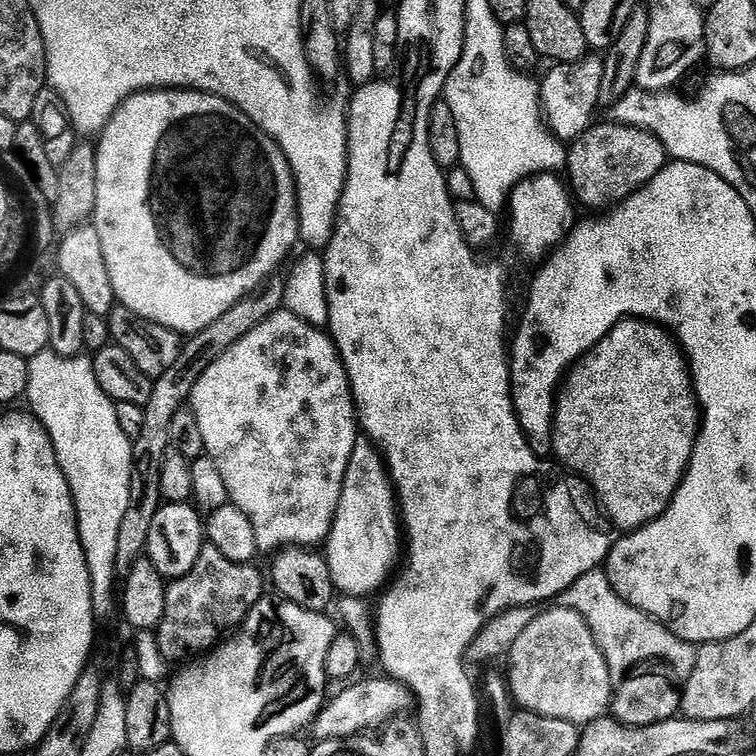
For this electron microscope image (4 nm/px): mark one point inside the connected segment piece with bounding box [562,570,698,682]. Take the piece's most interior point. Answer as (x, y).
(627, 636)

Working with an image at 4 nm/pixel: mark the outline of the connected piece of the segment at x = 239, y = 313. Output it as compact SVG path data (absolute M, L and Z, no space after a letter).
M284 270L273 272L263 284L259 284L254 291L241 298L234 307L226 310L226 314L222 314L222 318L218 318L218 322L210 322L210 326L206 326L206 330L187 337L186 343L181 347L178 362L174 362L174 366L170 366L170 370L166 370L166 374L155 377L152 393L150 394L150 402L143 405L144 422L142 424L142 434L134 441L132 446L132 459L134 461L132 485L130 486L130 502L132 505L128 507L126 518L122 518L122 527L118 533L116 571L121 577L127 578L137 562L145 559L148 550L150 526L154 522L154 514L158 514L162 503L162 462L166 458L172 443L170 426L174 422L174 414L178 414L178 410L191 401L192 391L198 382L198 378L202 378L202 374L206 374L206 370L210 365L218 362L218 358L222 358L222 354L226 354L226 350L230 350L230 346L234 346L234 342L242 342L242 338L246 338L246 334L250 334L250 330L254 330L254 326L262 326L262 322L266 322L266 318L270 318L275 312L284 308L288 275L289 273Z

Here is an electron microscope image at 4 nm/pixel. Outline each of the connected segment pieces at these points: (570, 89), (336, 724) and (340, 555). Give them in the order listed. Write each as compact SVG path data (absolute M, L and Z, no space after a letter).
M589 54L573 64L553 63L552 68L539 81L540 106L546 127L557 140L571 142L591 128L597 119L596 108L601 107L602 70L604 61L599 55Z
M379 674L373 680L364 680L361 684L349 683L336 697L329 699L321 708L318 715L313 717L310 725L311 739L319 742L322 740L345 740L348 736L358 736L369 730L379 729L388 721L399 717L408 707L413 707L414 700L408 687L387 675Z
M367 438L357 439L354 454L350 454L342 498L326 541L326 555L337 593L361 598L368 598L371 592L379 593L389 583L397 567L396 559L401 559L402 521L392 478L383 456Z

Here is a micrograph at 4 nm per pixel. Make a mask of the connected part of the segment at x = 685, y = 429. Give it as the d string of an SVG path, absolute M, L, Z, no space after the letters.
M629 318L618 321L614 326L614 330L610 330L610 334L606 334L606 338L602 338L602 342L598 342L598 346L593 348L579 364L573 367L563 381L556 401L556 421L552 431L552 450L555 459L567 471L588 481L591 491L594 493L595 499L602 505L607 519L617 529L620 527L624 528L620 530L635 530L657 520L670 506L674 494L679 491L680 484L684 481L684 475L688 472L688 463L692 460L696 438L700 435L701 419L702 413L696 399L696 386L692 382L692 370L688 367L688 361L672 333L667 328L660 327L659 324Z

